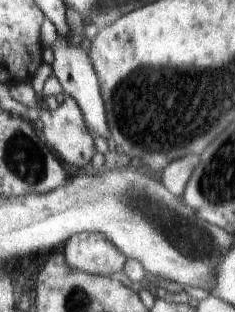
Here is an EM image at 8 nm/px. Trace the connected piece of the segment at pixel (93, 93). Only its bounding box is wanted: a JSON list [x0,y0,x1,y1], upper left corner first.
[53,37,110,139]

